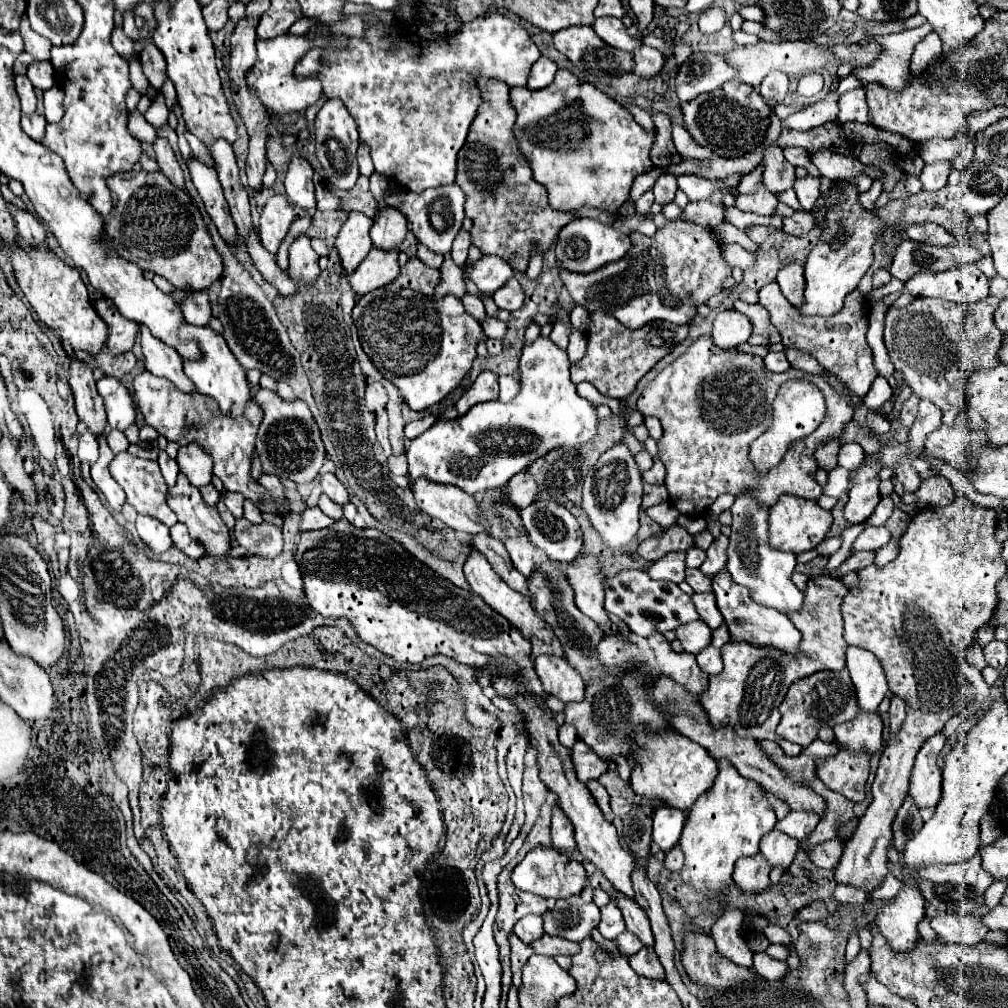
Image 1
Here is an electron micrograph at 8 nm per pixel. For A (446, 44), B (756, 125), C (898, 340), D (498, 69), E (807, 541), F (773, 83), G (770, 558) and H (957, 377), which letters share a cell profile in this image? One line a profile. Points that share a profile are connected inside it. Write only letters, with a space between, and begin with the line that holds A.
A D
B
C H
E
F
G

